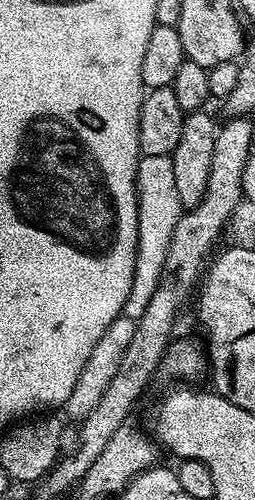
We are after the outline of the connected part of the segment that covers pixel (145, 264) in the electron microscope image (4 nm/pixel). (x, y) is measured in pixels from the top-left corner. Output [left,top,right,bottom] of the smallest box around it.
[133,155,185,278]

